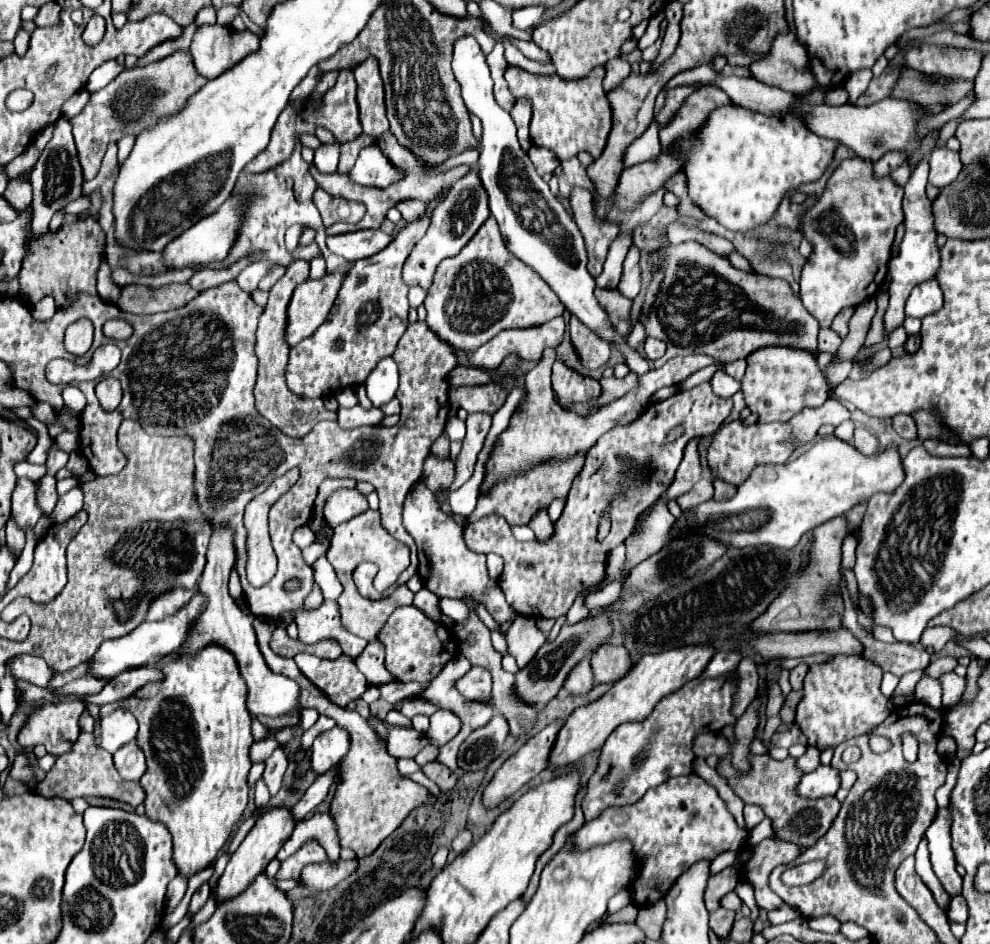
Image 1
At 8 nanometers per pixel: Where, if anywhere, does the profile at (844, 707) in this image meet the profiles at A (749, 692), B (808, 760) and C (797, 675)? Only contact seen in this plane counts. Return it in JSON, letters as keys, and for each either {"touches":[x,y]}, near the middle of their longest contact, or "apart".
{"A":"apart","B":{"touches":[815,747]},"C":{"touches":[804,677]}}

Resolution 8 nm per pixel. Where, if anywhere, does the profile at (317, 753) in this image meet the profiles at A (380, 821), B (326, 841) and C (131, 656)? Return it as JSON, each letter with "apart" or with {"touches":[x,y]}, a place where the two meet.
{"A":{"touches":[348,739]},"B":"apart","C":"apart"}

